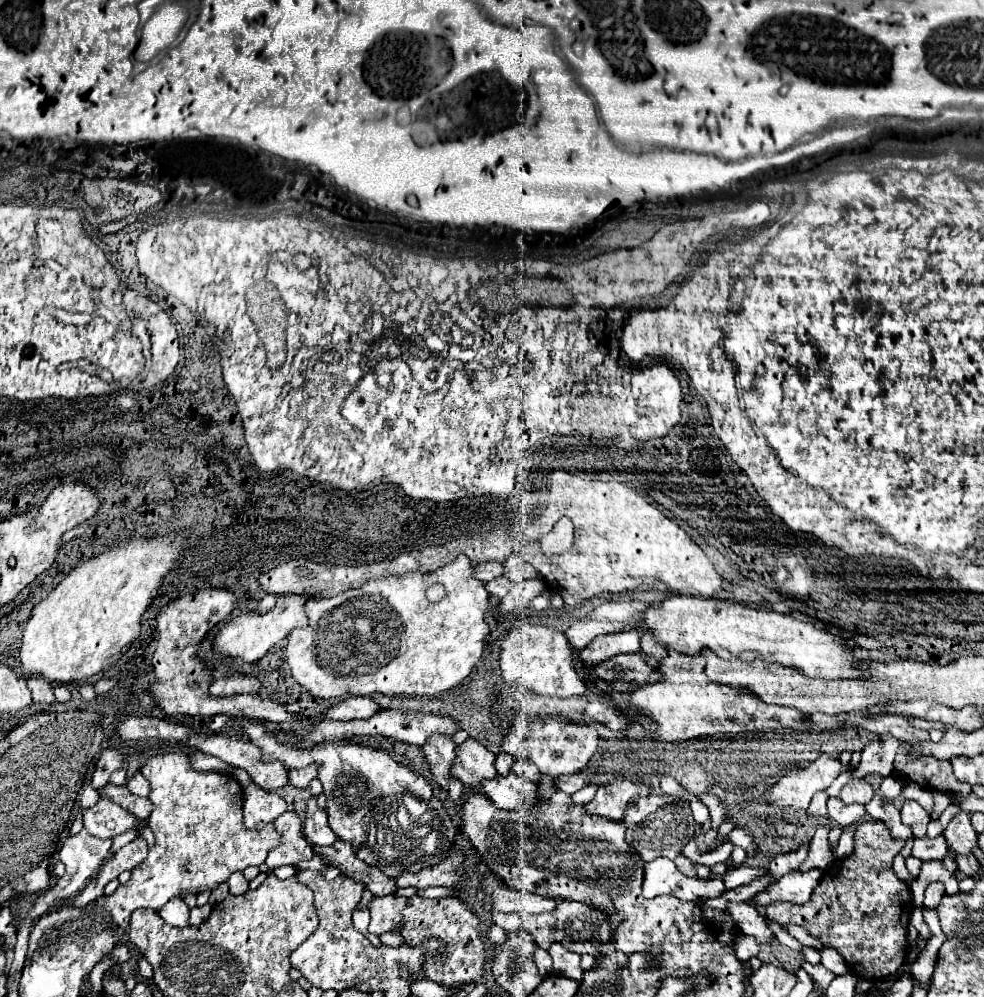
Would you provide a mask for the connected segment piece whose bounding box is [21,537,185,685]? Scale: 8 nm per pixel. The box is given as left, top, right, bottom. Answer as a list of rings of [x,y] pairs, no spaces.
[[[155,537],[155,539],[133,539],[121,543],[107,553],[97,555],[95,559],[73,569],[45,601],[37,603],[27,621],[23,643],[21,643],[21,669],[27,677],[45,677],[51,683],[77,685],[91,679],[97,673],[107,671],[127,649],[131,641],[139,637],[139,621],[145,609],[151,605],[157,595],[165,573],[173,567],[173,561],[179,557],[185,537]]]

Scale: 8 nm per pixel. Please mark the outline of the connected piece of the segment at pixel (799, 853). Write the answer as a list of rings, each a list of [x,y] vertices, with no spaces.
[[[803,843],[797,851],[793,853],[787,853],[787,855],[777,855],[771,863],[769,863],[769,869],[767,873],[773,877],[773,881],[781,879],[783,875],[787,873],[793,873],[799,869],[799,865],[805,861],[807,857],[807,849],[809,849],[809,843]]]

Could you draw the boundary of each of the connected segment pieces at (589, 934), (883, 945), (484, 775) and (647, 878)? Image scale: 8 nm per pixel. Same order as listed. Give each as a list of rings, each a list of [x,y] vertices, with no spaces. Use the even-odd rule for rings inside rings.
[[[565,901],[563,905],[559,905],[555,909],[555,913],[551,915],[539,915],[539,917],[531,917],[529,921],[523,923],[523,927],[535,937],[535,943],[543,949],[549,949],[549,945],[553,941],[561,941],[569,951],[575,951],[579,955],[589,953],[593,957],[601,957],[601,945],[611,941],[611,933],[613,933],[613,923],[609,921],[609,917],[597,909],[591,907],[587,903],[579,903],[579,901]]]
[[[861,821],[855,829],[855,849],[849,857],[833,861],[831,867],[823,871],[821,883],[815,887],[811,899],[803,905],[795,903],[769,903],[765,909],[765,917],[779,925],[795,923],[803,927],[811,937],[817,937],[825,947],[833,947],[845,959],[851,973],[867,981],[883,981],[887,975],[897,975],[899,967],[905,965],[909,943],[907,928],[909,911],[912,909],[909,885],[899,881],[893,873],[893,857],[899,855],[901,841],[891,837],[887,825],[883,821]]]
[[[467,739],[461,747],[457,747],[457,759],[451,775],[459,779],[467,791],[483,793],[483,781],[497,777],[495,755],[481,743]]]
[[[655,859],[651,863],[645,863],[643,867],[643,897],[673,895],[681,901],[697,903],[703,899],[721,897],[725,891],[727,889],[721,877],[709,879],[685,877],[669,859]]]

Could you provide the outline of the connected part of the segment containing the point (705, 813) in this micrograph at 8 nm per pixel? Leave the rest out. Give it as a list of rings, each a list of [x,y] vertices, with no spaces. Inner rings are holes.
[[[691,799],[691,811],[693,811],[693,819],[699,823],[699,825],[703,825],[705,821],[709,821],[711,819],[711,815],[709,815],[709,809],[699,801],[699,799]]]

